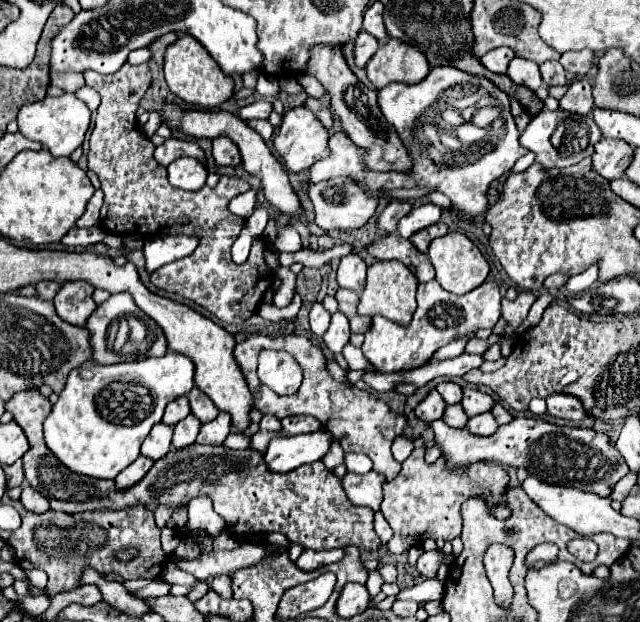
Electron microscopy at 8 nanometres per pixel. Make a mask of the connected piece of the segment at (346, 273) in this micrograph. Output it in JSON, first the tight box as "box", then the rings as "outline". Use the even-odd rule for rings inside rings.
{"box":[336,254,366,292],"outline":[[[348,254],[340,258],[336,274],[340,288],[356,288],[356,292],[362,292],[366,284],[366,262],[358,254]]]}

